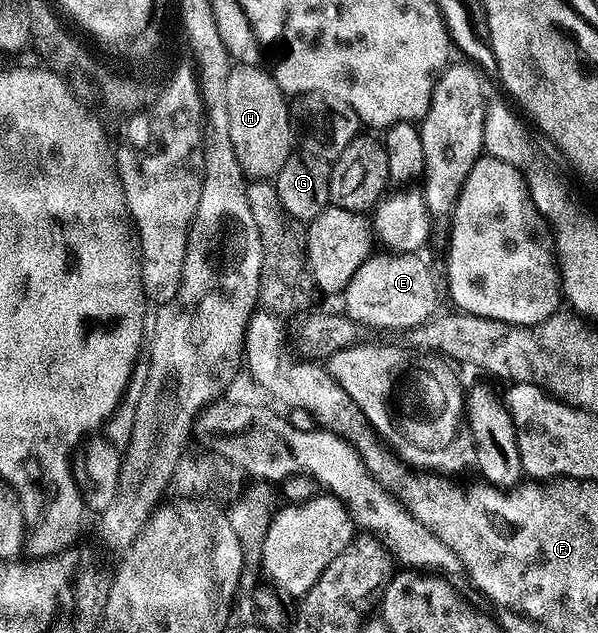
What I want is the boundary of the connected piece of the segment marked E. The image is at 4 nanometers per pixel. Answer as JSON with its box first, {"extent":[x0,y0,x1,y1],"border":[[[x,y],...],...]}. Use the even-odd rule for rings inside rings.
{"extent":[344,252,435,330],"border":[[[414,252],[375,253],[367,258],[346,284],[344,299],[346,317],[357,322],[359,327],[375,326],[378,330],[403,330],[429,322],[435,313],[434,280],[426,262]]]}

